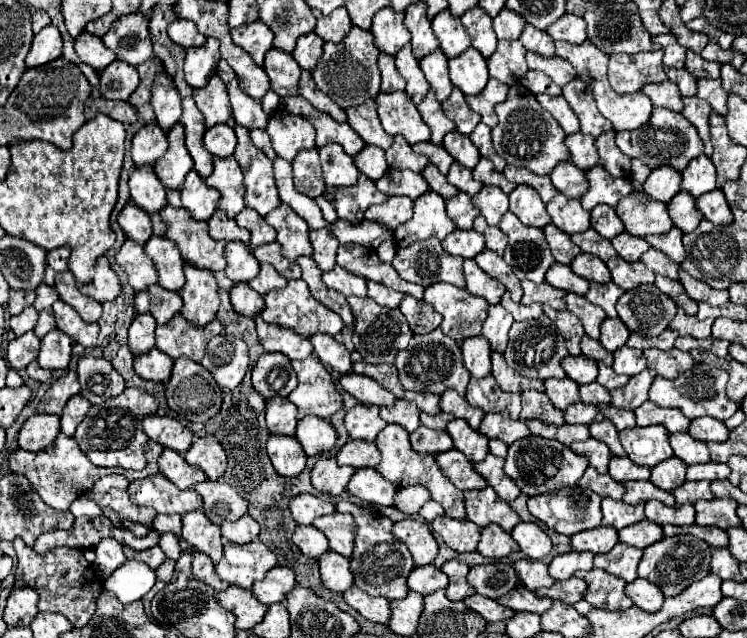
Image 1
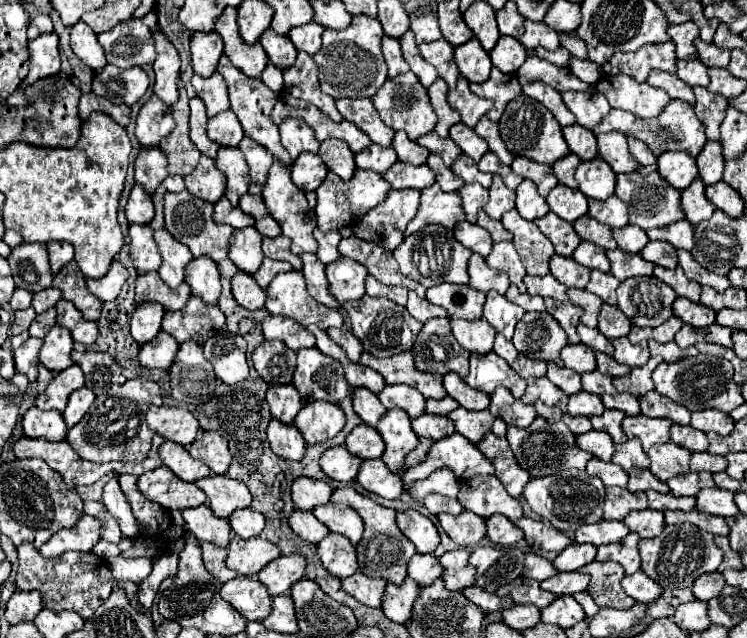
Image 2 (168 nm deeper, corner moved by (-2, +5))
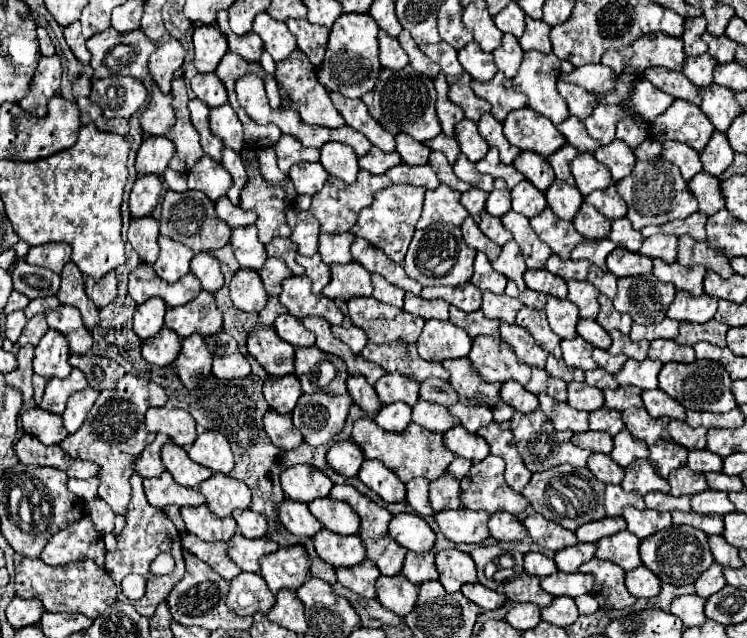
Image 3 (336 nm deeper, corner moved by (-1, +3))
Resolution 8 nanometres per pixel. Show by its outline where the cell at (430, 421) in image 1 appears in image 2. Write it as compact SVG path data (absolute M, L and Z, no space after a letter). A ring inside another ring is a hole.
M452 397L444 399L426 399L426 411L434 415L448 415L452 409L456 409L456 401Z

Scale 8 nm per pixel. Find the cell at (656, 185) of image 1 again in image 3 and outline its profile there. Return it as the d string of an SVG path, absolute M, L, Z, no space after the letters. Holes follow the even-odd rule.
M679 141L665 143L661 157L675 163L675 167L679 167L685 181L691 181L701 171L699 153L693 147L687 147L685 143L679 143Z

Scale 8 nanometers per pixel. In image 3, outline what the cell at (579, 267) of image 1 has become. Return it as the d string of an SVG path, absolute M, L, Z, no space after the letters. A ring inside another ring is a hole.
M585 239L581 245L577 245L571 253L571 259L575 261L581 261L581 259L587 259L591 261L593 265L601 267L601 269L607 269L605 265L605 259L607 255L615 249L615 243L611 243L609 239L601 239L601 241L589 241Z

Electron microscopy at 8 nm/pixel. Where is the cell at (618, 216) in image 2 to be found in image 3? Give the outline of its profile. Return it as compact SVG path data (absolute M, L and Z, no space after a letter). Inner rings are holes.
M615 185L607 187L607 191L593 191L591 195L585 197L585 203L597 207L597 211L603 213L611 221L625 217L627 213L627 205L623 203L623 199L619 199Z

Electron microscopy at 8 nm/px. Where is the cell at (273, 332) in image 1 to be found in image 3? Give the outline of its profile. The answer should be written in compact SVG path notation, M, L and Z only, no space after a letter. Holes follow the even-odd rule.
M289 313L279 315L275 319L273 329L283 341L287 341L293 347L311 347L311 345L315 345L315 335L303 327L301 319L295 319Z

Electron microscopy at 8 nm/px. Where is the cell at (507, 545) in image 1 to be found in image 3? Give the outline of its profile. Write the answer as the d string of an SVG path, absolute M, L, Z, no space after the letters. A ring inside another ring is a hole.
M509 513L491 515L489 533L497 541L521 541L527 537L527 529L523 527L523 523Z

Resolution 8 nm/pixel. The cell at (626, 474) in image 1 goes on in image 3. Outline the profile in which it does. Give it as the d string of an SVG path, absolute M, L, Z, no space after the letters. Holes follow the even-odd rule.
M627 429L621 431L619 435L615 435L613 441L615 441L615 447L611 451L611 459L621 467L627 467L635 459L647 459L649 457L647 445L639 443L637 439L631 439Z

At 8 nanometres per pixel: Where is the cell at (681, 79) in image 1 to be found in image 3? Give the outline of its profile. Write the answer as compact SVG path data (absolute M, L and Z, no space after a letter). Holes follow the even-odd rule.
M703 53L697 57L687 57L681 71L697 87L707 87L713 81L713 69L715 69L713 59L707 53Z

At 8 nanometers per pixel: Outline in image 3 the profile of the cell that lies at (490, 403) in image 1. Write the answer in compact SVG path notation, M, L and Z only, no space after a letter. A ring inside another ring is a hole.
M473 339L469 361L477 375L487 383L505 383L513 379L525 385L531 375L531 367L523 367L523 363L517 363L511 347L507 347L501 339Z

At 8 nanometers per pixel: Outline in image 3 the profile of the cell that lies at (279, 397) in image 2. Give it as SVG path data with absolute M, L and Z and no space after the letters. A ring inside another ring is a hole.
M285 375L281 379L267 379L263 387L263 395L269 403L269 407L277 413L291 413L297 399L301 397L299 379L295 375Z

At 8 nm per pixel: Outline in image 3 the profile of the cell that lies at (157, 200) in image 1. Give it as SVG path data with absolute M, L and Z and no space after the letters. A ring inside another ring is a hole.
M145 137L135 159L135 169L139 175L163 175L171 157L175 153L175 145L165 137Z

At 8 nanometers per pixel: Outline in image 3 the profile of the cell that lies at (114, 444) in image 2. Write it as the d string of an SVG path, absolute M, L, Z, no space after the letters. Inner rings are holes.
M123 375L113 391L101 391L95 405L91 407L85 423L73 435L67 435L59 445L67 455L83 461L93 461L101 465L99 471L99 497L113 509L115 515L127 515L127 505L131 499L129 477L133 475L135 457L155 439L143 423L143 415L151 407L163 407L167 403L165 391L147 379L135 375Z

